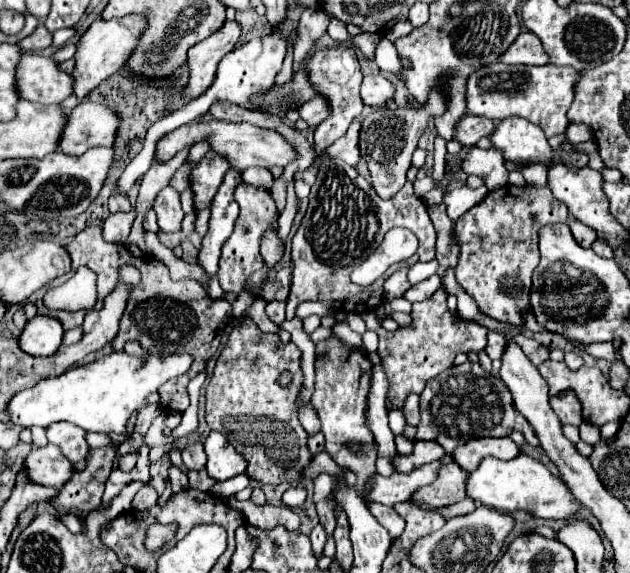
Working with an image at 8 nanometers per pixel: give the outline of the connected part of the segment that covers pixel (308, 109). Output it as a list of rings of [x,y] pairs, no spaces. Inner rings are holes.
[[[315,95],[299,107],[299,115],[301,115],[301,119],[305,119],[309,123],[309,127],[317,127],[331,115],[329,101],[325,99],[325,95]]]

